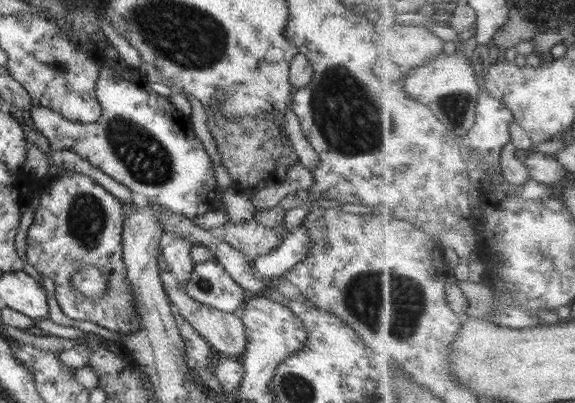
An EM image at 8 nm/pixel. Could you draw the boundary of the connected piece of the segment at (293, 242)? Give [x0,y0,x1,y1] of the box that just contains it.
[252,225,310,281]

